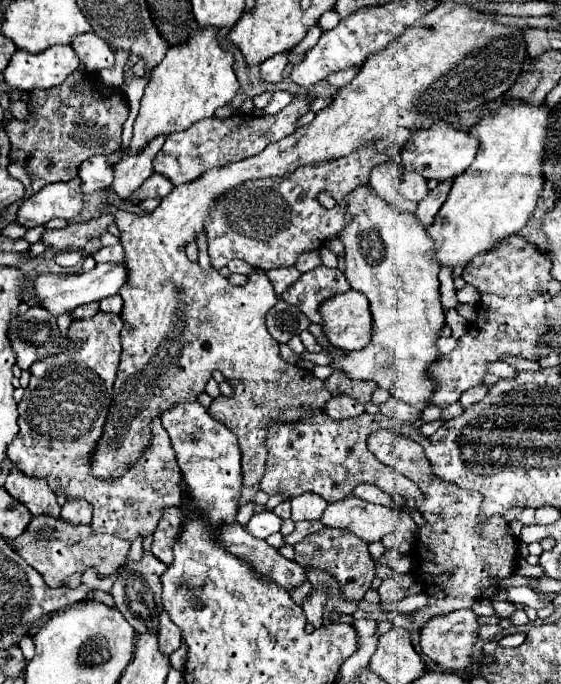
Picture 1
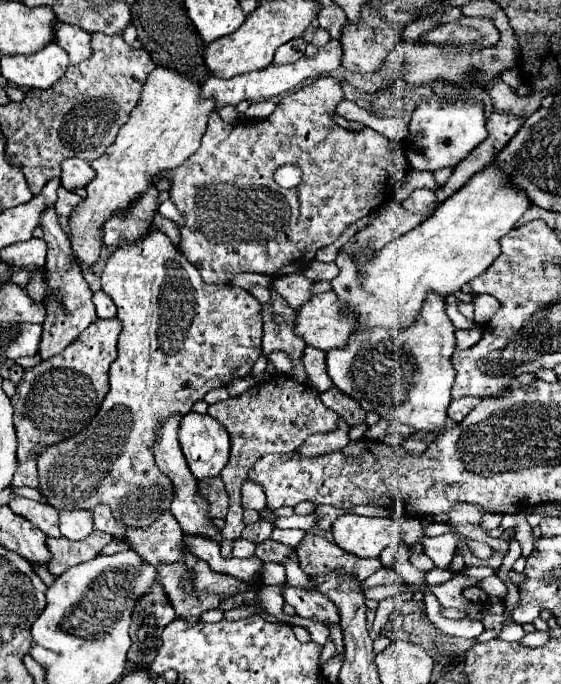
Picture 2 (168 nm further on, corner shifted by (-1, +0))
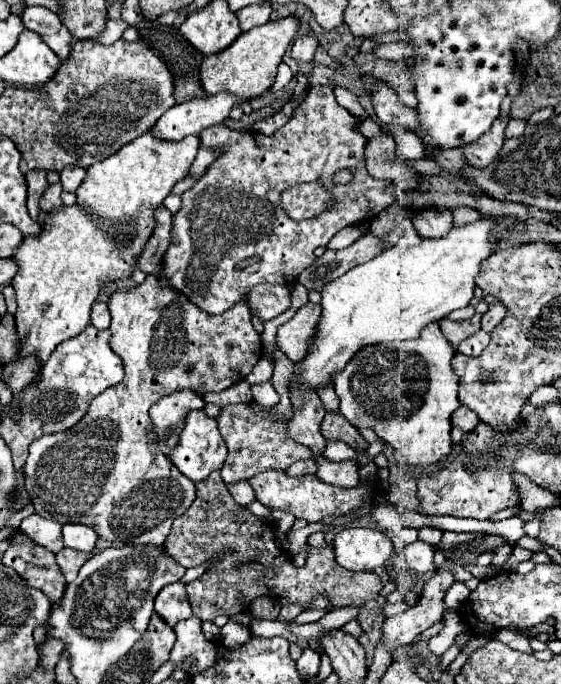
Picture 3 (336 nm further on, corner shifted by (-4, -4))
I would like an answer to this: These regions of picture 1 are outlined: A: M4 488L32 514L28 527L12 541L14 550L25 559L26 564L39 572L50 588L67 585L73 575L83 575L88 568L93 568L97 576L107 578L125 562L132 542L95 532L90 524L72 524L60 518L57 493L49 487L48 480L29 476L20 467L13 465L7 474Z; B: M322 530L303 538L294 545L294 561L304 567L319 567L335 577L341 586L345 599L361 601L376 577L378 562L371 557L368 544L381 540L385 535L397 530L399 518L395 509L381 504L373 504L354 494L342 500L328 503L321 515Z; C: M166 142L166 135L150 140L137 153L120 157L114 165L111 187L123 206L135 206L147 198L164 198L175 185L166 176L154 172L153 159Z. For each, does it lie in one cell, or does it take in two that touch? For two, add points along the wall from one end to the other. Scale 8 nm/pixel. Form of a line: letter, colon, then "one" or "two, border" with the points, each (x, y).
A: two, border (32, 515), (49, 513), (59, 517)
B: two, border (324, 526), (348, 528), (367, 544)
C: two, border (154, 173), (130, 195), (121, 199)

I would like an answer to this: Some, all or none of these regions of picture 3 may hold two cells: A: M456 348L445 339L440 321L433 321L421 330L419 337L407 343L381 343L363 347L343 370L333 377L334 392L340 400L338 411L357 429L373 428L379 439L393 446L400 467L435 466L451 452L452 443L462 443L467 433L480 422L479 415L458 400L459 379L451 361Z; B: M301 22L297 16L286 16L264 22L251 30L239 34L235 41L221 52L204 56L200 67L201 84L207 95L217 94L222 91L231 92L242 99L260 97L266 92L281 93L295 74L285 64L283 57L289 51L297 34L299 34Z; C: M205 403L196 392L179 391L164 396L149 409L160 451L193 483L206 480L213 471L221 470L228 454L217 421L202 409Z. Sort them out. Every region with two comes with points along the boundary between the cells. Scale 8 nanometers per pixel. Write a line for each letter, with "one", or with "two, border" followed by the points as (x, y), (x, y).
A: two, border (462, 405), (450, 418), (450, 437), (452, 442)
B: two, border (281, 61), (278, 64), (274, 80), (267, 91)
C: two, border (201, 409), (193, 409), (185, 417), (176, 446), (169, 453), (170, 456)

